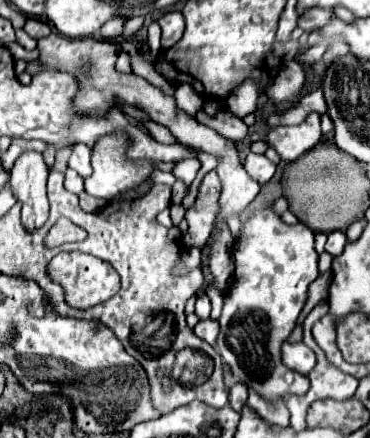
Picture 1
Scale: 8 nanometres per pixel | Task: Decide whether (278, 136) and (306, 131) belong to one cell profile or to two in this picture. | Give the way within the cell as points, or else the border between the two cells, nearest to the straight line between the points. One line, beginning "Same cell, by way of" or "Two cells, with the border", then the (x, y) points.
Same cell, by way of (281, 139)

